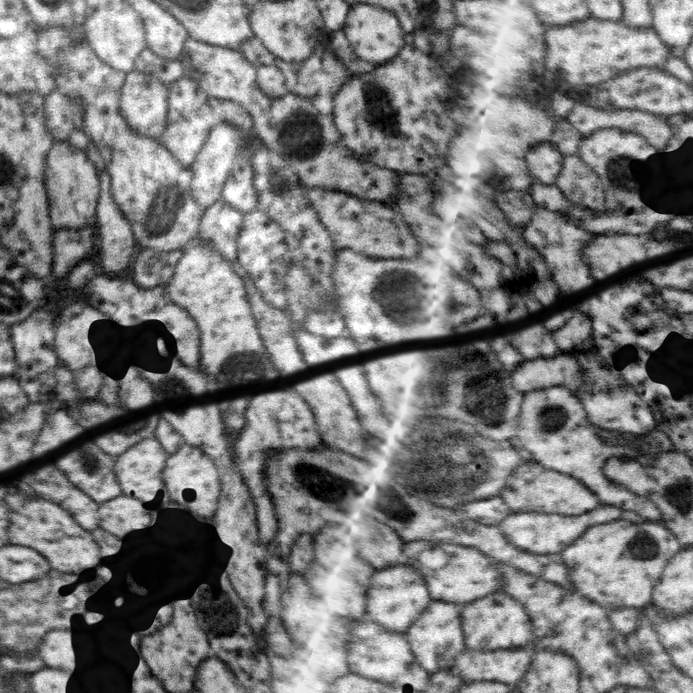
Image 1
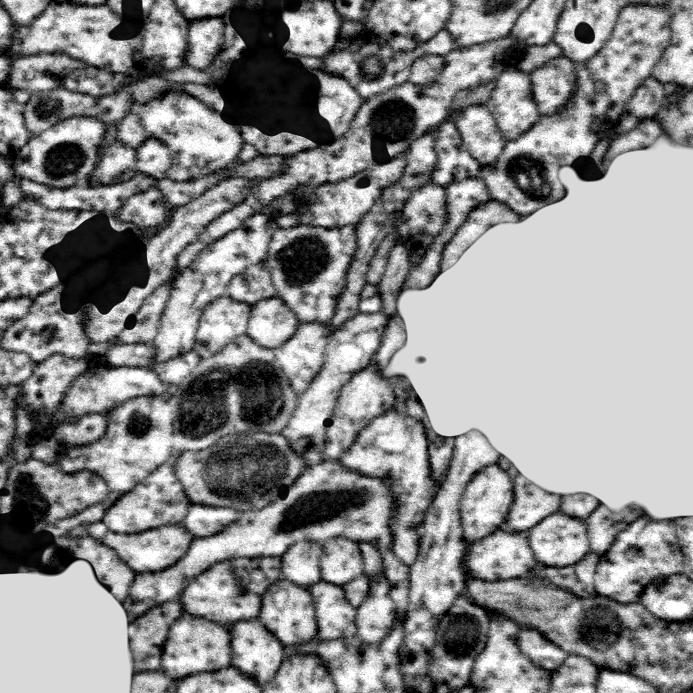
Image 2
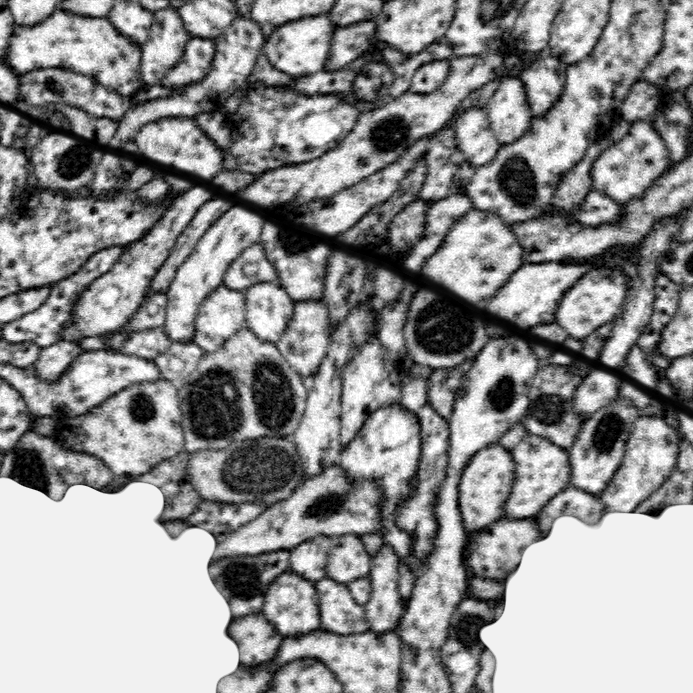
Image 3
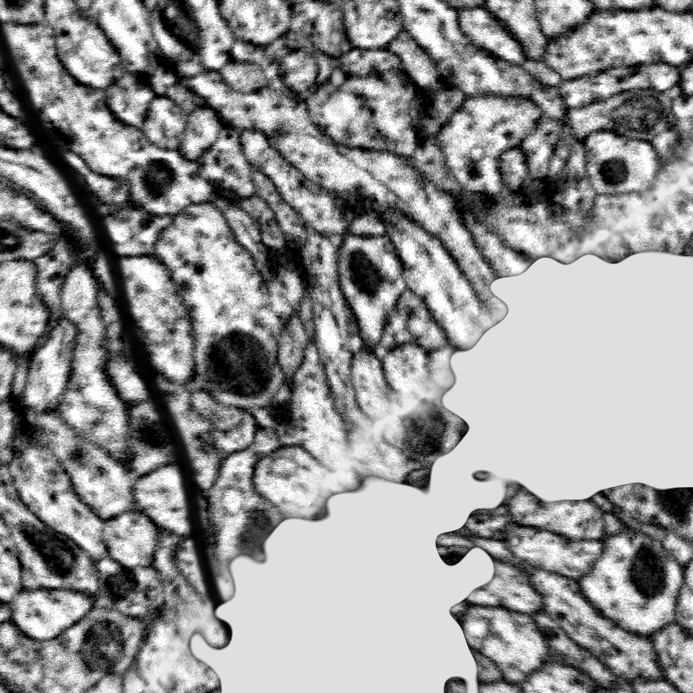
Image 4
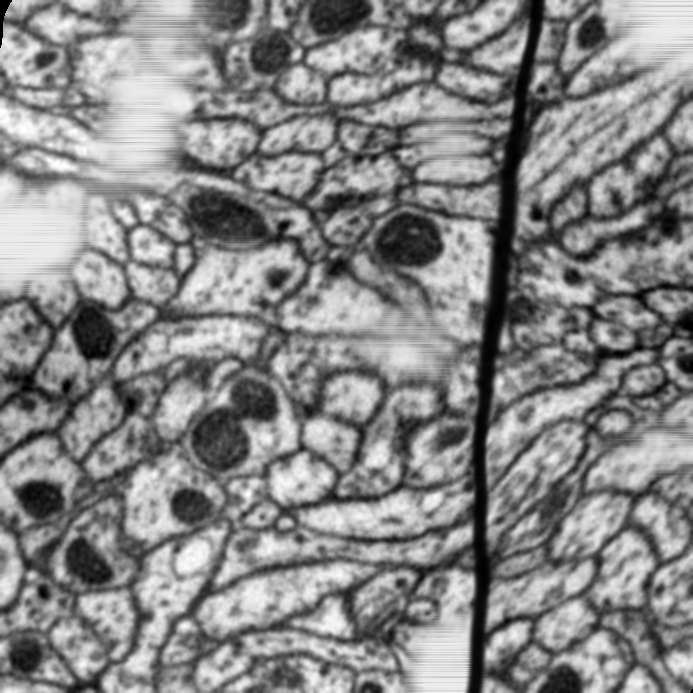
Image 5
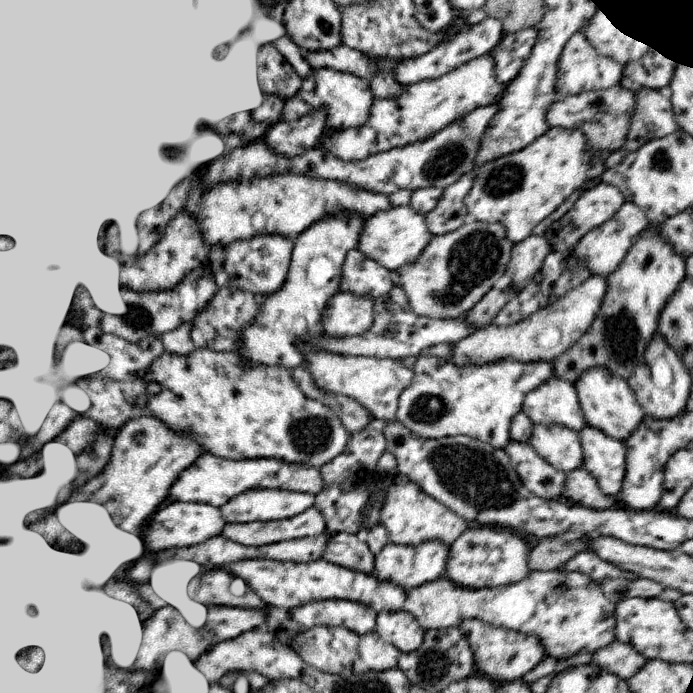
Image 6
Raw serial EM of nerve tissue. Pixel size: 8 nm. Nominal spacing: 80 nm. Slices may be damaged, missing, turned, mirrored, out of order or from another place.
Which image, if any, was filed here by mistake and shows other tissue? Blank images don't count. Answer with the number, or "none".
none

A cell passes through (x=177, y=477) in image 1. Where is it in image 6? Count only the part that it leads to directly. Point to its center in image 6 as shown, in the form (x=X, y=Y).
(x=409, y=515)

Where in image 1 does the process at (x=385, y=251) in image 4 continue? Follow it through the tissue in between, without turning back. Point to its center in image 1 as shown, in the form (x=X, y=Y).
(x=386, y=305)

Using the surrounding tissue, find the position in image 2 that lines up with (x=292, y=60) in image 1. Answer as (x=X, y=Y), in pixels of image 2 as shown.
(x=402, y=53)

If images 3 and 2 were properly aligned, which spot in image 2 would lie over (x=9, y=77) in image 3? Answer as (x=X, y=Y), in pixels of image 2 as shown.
(x=5, y=63)

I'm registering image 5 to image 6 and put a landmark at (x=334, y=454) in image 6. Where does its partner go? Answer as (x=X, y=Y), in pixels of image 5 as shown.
(x=384, y=221)

